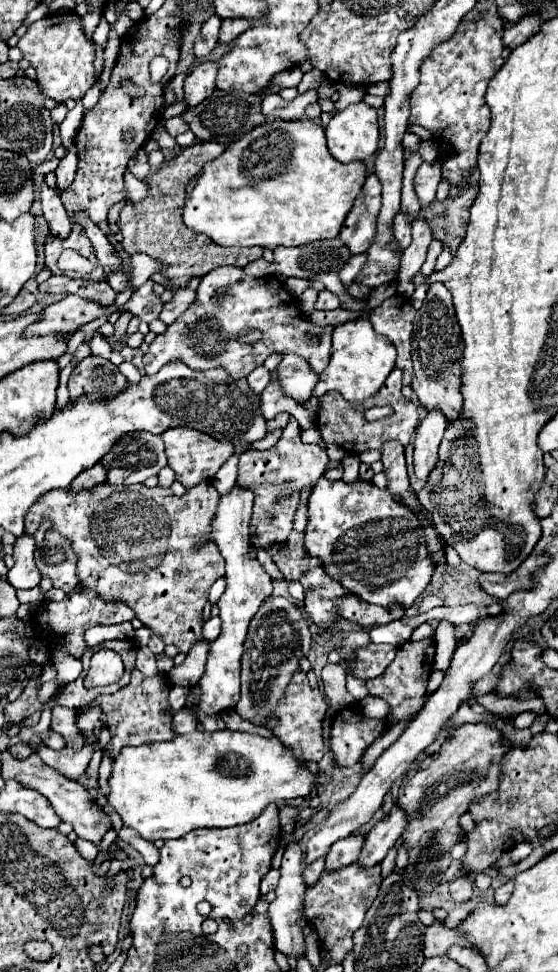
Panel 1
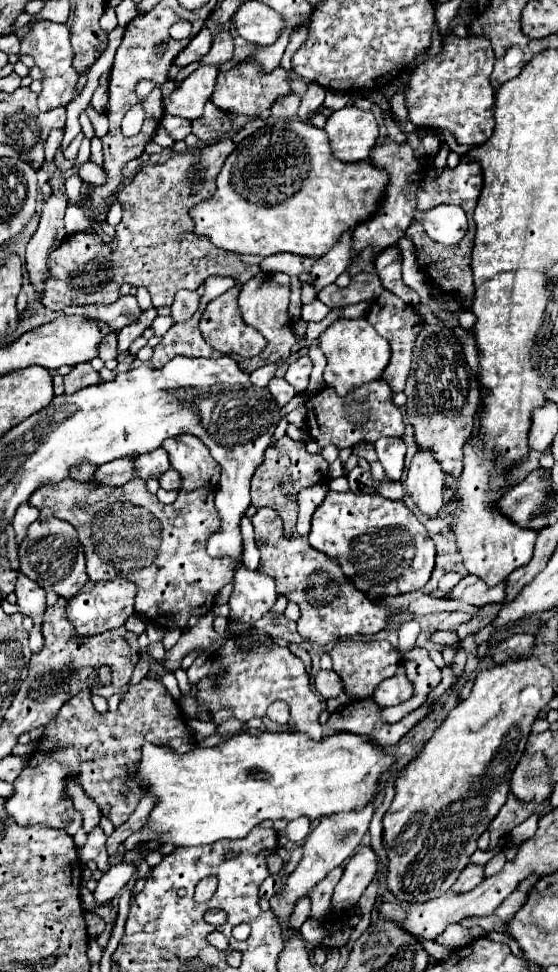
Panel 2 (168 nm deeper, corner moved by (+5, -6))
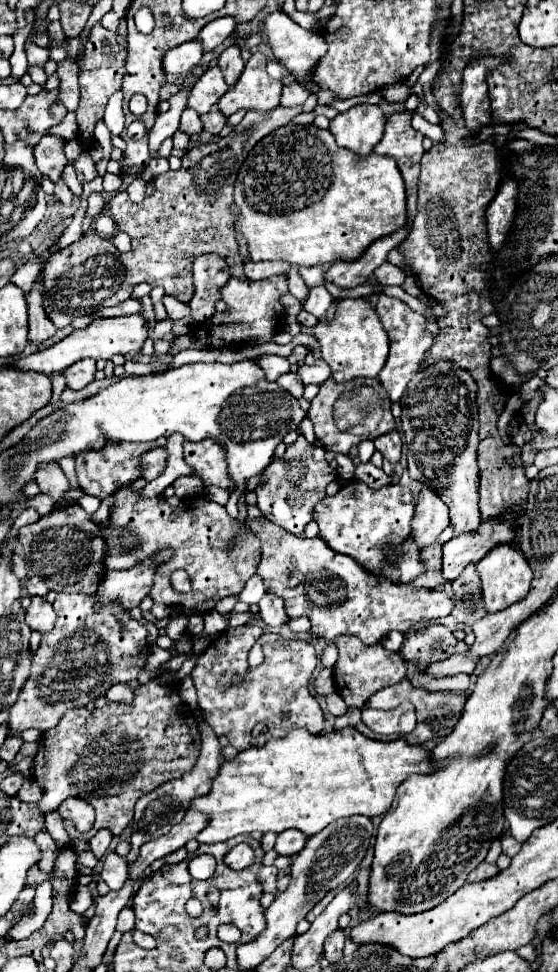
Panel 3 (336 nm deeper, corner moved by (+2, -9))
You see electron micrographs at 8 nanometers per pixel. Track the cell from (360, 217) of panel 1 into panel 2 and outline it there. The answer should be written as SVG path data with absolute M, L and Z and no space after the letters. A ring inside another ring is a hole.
M347 231L341 235L341 239L315 263L311 271L311 281L315 289L319 291L325 285L335 283L335 279L347 271L353 259L353 233Z

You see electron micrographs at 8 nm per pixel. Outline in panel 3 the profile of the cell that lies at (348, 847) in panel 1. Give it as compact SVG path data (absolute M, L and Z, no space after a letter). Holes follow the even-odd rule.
M332 890L332 892L328 892L328 894L326 894L326 896L324 896L324 898L322 898L322 900L320 900L320 902L318 902L310 912L308 912L306 920L308 920L308 922L314 922L314 918L316 918L316 916L320 916L320 914L324 912L324 908L332 902L332 898L334 898L334 896L336 896L336 892L334 892L334 890Z

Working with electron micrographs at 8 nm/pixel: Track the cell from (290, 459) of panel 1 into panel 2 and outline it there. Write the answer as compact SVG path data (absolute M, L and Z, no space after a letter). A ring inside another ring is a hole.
M287 435L279 441L271 443L265 451L263 463L255 469L251 479L251 503L255 507L269 507L275 509L283 519L283 531L287 537L295 535L295 513L297 513L297 493L305 487L311 487L323 479L327 479L329 463L323 459L321 453L309 453L305 443L293 441ZM271 501L271 503L267 503Z

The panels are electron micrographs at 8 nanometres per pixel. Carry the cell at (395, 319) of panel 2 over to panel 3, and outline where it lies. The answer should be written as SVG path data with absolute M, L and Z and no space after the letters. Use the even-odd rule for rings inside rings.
M380 294L378 298L378 304L376 304L376 312L382 320L382 326L384 330L388 332L388 338L390 338L390 354L388 354L388 360L386 360L386 366L382 368L378 380L380 384L384 386L384 390L388 392L390 400L392 402L398 402L400 396L404 394L406 390L406 384L412 380L412 376L418 372L418 366L426 354L426 350L430 348L432 344L432 334L424 332L424 326L426 326L426 318L418 312L414 312L408 304L404 304L402 300L396 300L396 298L390 298L386 294Z

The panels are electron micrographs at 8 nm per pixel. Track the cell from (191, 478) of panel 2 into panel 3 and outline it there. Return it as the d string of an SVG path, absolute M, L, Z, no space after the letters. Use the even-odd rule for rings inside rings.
M186 440L184 460L188 466L196 470L196 476L202 478L204 486L220 486L220 488L234 486L234 482L230 482L230 476L228 476L226 452L222 450L222 446L218 446L218 442Z

